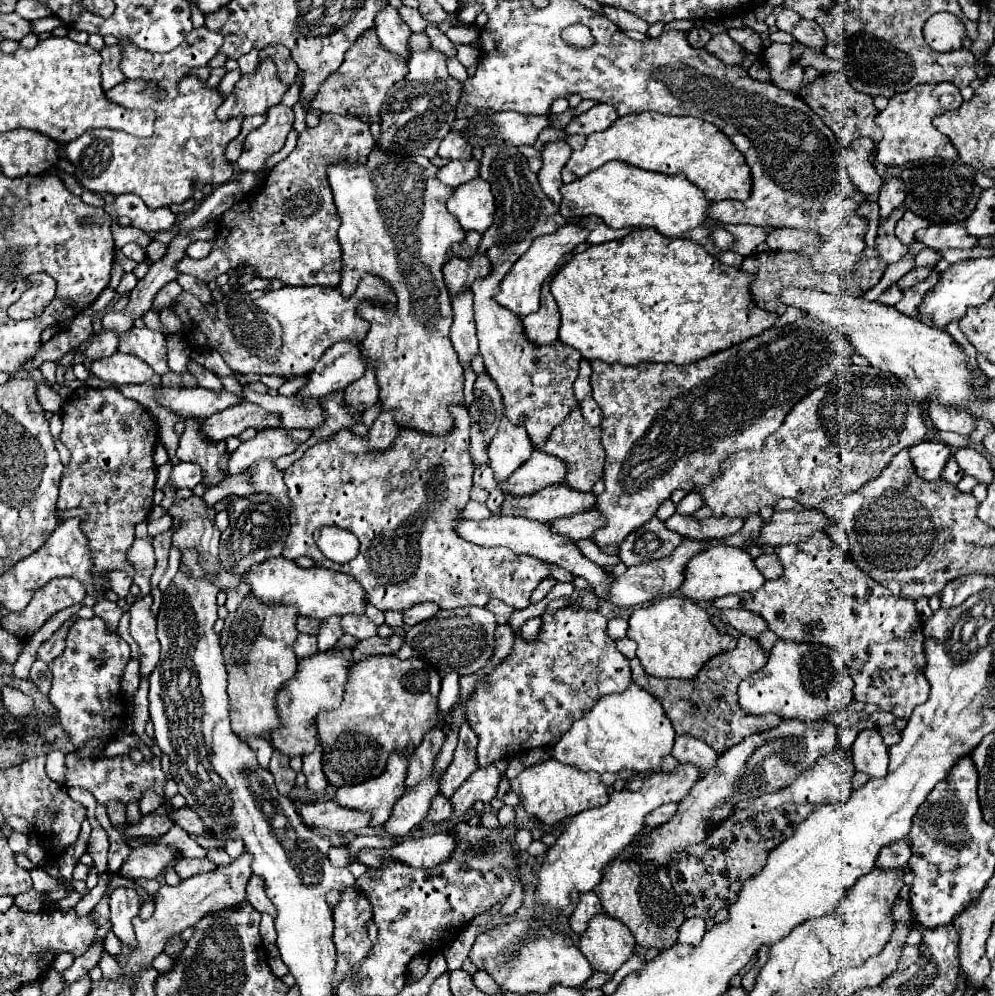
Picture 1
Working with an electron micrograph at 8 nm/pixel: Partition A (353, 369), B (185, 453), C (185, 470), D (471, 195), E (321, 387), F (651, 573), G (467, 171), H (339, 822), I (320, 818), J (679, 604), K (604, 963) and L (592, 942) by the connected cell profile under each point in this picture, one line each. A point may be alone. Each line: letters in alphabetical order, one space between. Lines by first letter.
A E
B
C
D
F
G
H I
J
K L

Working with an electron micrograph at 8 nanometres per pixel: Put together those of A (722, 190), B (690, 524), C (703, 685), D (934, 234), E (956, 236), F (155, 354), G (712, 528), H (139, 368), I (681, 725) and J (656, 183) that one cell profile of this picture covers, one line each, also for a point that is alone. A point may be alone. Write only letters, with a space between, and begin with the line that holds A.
A
B G
C I
D E
F
H
J

